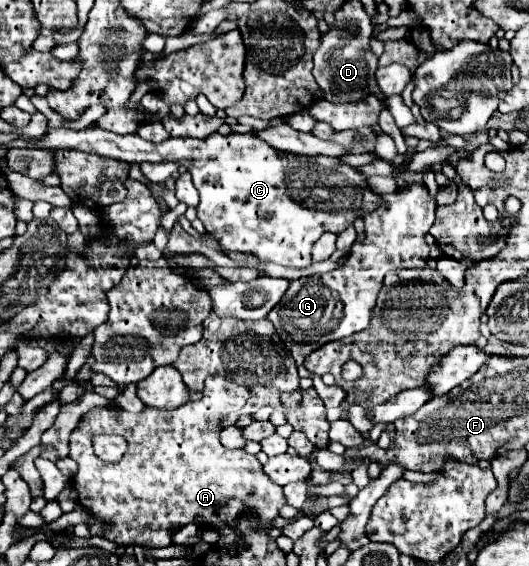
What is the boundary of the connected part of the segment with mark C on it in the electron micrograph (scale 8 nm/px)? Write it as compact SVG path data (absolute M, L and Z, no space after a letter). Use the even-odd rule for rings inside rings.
M89 125L81 131L59 127L43 133L39 139L27 139L27 137L19 137L19 139L33 145L41 145L43 149L49 149L49 151L79 149L79 151L97 153L103 157L113 157L113 159L121 159L125 163L137 163L137 165L173 161L185 167L193 175L193 183L201 195L201 201L197 205L197 217L205 225L207 233L213 235L223 249L251 253L259 261L271 261L271 263L279 263L295 269L305 269L311 265L311 249L325 231L341 233L357 217L365 217L367 213L377 209L377 205L381 205L381 195L377 195L367 185L367 177L357 167L351 167L337 157L323 157L323 155L305 157L289 151L279 151L271 147L267 141L263 141L261 137L251 133L243 133L243 135L213 133L201 141L171 137L163 143L149 143L139 135L117 135L101 127Z

